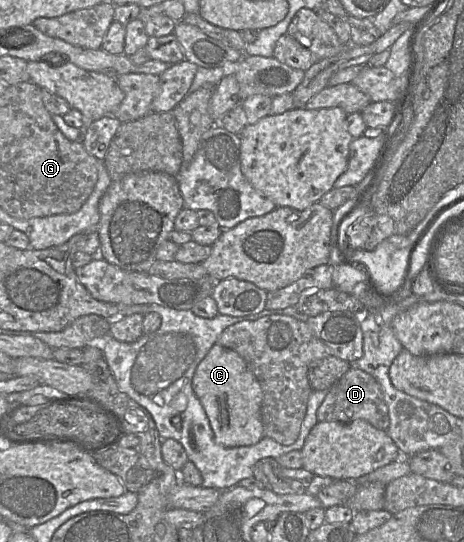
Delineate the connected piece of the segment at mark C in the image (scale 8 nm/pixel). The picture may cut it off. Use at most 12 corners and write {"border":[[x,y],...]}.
{"border":[[215,343],[192,388],[218,444],[264,437],[263,391],[237,352]]}

